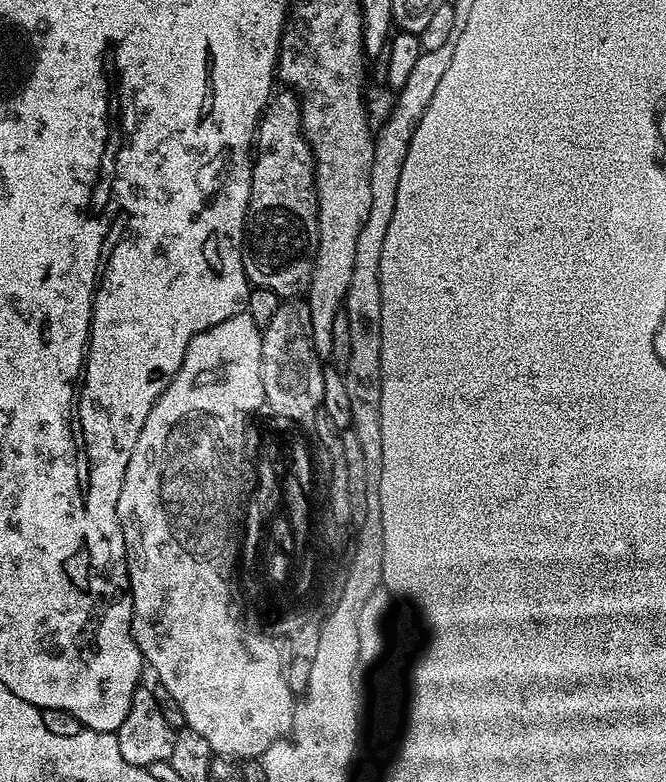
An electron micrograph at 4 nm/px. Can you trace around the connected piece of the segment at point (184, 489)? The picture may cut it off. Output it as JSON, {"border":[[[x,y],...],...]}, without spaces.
{"border":[[[247,311],[239,312],[237,316],[231,316],[226,318],[226,322],[218,322],[218,326],[210,326],[206,330],[202,330],[194,337],[192,341],[186,346],[186,354],[182,358],[182,366],[178,370],[178,374],[174,374],[174,378],[170,382],[170,386],[166,386],[166,390],[154,403],[152,403],[152,409],[150,414],[146,418],[146,422],[142,426],[142,434],[138,434],[138,442],[134,442],[134,450],[130,454],[130,462],[126,466],[126,474],[124,475],[124,481],[122,482],[122,490],[118,494],[118,506],[116,507],[116,513],[118,514],[118,522],[122,526],[122,538],[124,539],[124,545],[126,546],[126,558],[128,559],[128,581],[132,587],[132,637],[136,639],[136,645],[140,648],[140,653],[143,654],[146,661],[147,667],[152,668],[156,671],[156,676],[160,679],[160,684],[165,688],[166,691],[172,695],[174,703],[180,707],[180,712],[184,715],[184,724],[189,729],[197,732],[198,735],[206,738],[209,745],[211,746],[213,753],[220,758],[231,758],[233,761],[255,761],[260,758],[264,751],[271,746],[275,740],[283,741],[285,737],[293,731],[292,728],[292,688],[288,683],[290,682],[288,676],[280,675],[279,665],[274,661],[271,655],[271,649],[266,647],[265,644],[259,643],[260,653],[251,654],[248,652],[248,643],[242,642],[242,635],[240,629],[237,628],[236,621],[231,621],[229,618],[233,616],[232,606],[234,605],[228,598],[226,598],[226,556],[224,560],[220,558],[220,550],[222,550],[222,544],[220,542],[220,476],[228,476],[228,466],[232,466],[232,458],[236,452],[242,452],[244,450],[244,443],[242,438],[248,428],[244,423],[244,415],[249,409],[255,408],[256,404],[260,403],[260,375],[262,375],[262,328],[254,322],[254,318],[250,318]]]}

